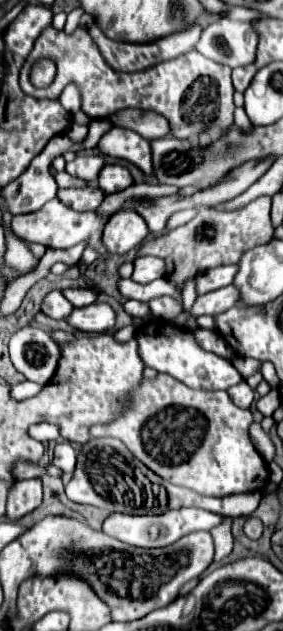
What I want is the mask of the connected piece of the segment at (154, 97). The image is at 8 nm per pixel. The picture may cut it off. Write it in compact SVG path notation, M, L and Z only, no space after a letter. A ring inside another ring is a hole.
M53 26L45 28L45 32L41 32L41 36L35 40L33 50L29 52L20 70L19 84L29 96L51 100L55 100L67 84L75 84L81 94L81 110L91 118L109 118L125 108L153 110L169 120L171 134L177 138L197 136L213 122L219 124L221 130L227 130L233 124L235 104L231 68L225 68L225 64L217 64L201 56L197 50L191 50L183 56L159 62L141 72L117 72L105 62L97 44L83 26L79 26L73 34L67 34L65 30L57 30ZM41 58L53 60L57 66L57 74L49 86L35 88L30 81L31 68Z

